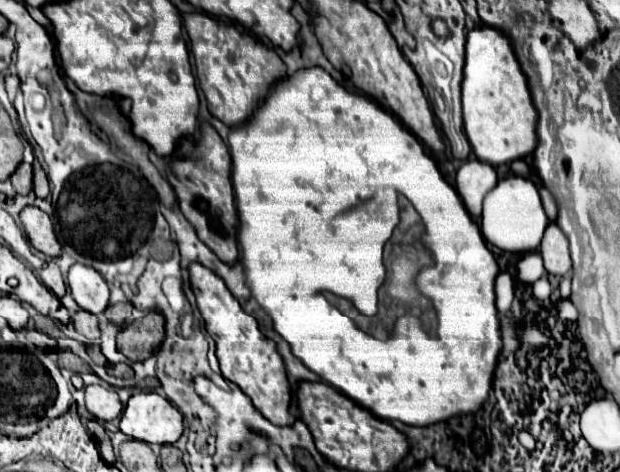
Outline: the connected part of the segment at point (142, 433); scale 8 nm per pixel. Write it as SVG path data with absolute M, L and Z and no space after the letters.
M136 393L124 407L120 431L144 443L176 443L184 431L183 415L158 393Z

